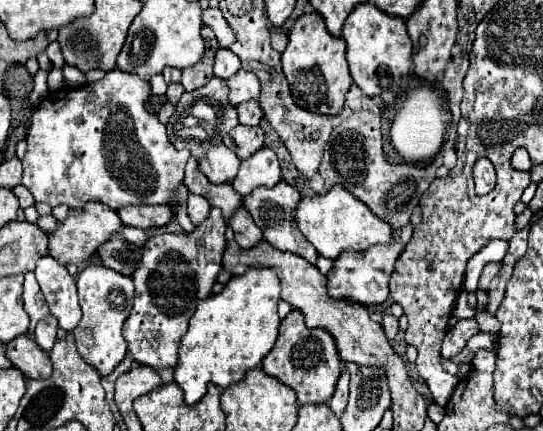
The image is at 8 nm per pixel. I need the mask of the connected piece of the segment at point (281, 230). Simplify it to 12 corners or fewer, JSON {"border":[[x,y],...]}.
{"border":[[260,186],[242,198],[266,242],[314,264],[296,230],[294,186]]}

